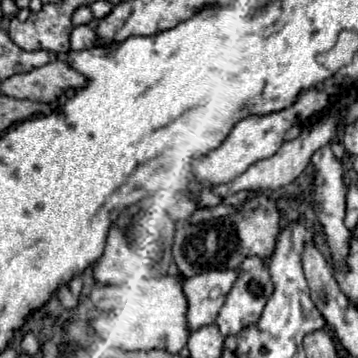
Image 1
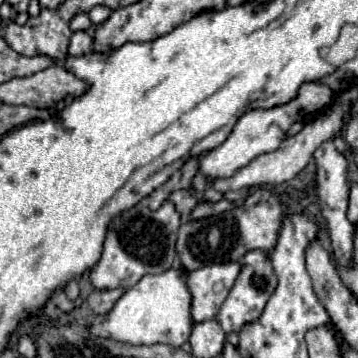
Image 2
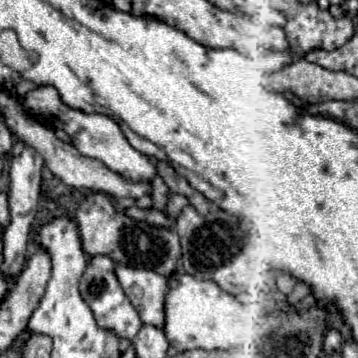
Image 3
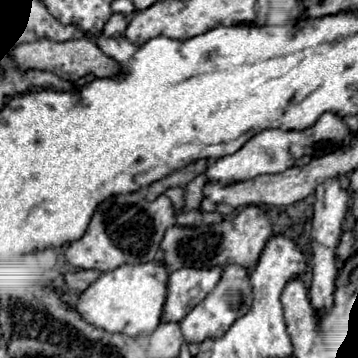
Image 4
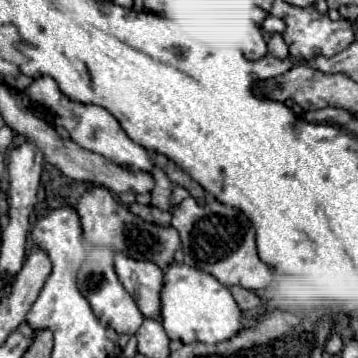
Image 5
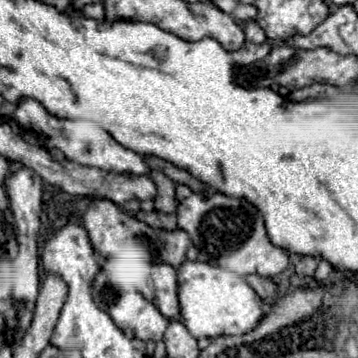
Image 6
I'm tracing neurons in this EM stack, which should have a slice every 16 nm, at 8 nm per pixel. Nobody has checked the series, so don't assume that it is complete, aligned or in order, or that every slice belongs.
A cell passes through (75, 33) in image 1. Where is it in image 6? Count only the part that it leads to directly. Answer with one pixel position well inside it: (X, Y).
(254, 34)

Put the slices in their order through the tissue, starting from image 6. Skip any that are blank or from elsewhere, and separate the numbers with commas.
6, 5, 4, 3, 2, 1

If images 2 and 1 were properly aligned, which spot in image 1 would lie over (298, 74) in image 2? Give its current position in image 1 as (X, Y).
(296, 79)

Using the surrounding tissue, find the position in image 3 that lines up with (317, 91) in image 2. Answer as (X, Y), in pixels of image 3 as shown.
(40, 97)

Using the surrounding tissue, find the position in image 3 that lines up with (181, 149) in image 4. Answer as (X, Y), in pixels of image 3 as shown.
(183, 155)

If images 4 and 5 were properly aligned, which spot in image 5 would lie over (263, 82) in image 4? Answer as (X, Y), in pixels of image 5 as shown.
(120, 64)

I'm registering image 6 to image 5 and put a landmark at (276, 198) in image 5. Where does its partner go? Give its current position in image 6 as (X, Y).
(278, 182)

